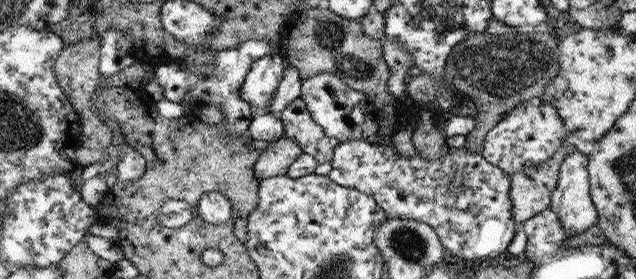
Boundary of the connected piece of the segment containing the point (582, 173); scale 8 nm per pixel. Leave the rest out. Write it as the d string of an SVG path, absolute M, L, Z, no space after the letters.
M567 135L563 140L562 148L567 150L568 155L562 161L557 185L551 194L549 209L560 216L562 228L565 228L569 234L578 235L597 223L597 207L593 203L592 193L589 189L589 158L566 140Z

